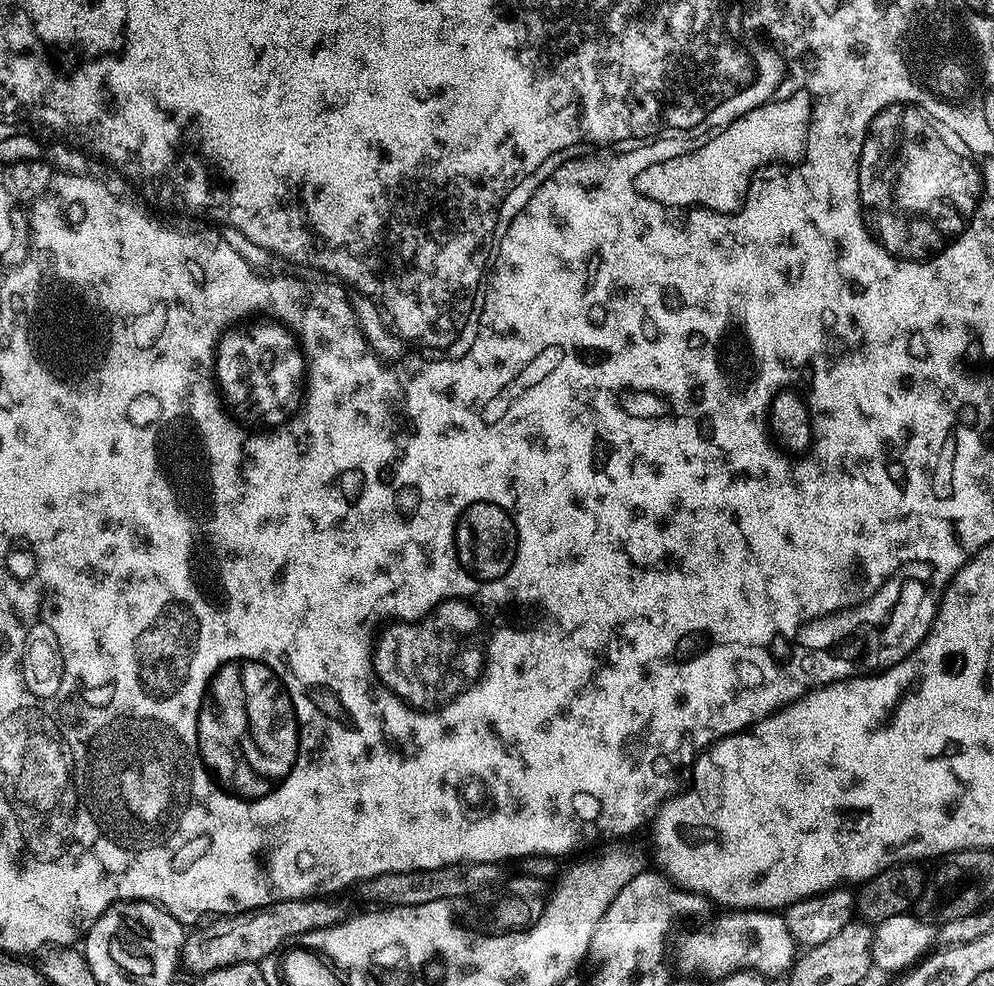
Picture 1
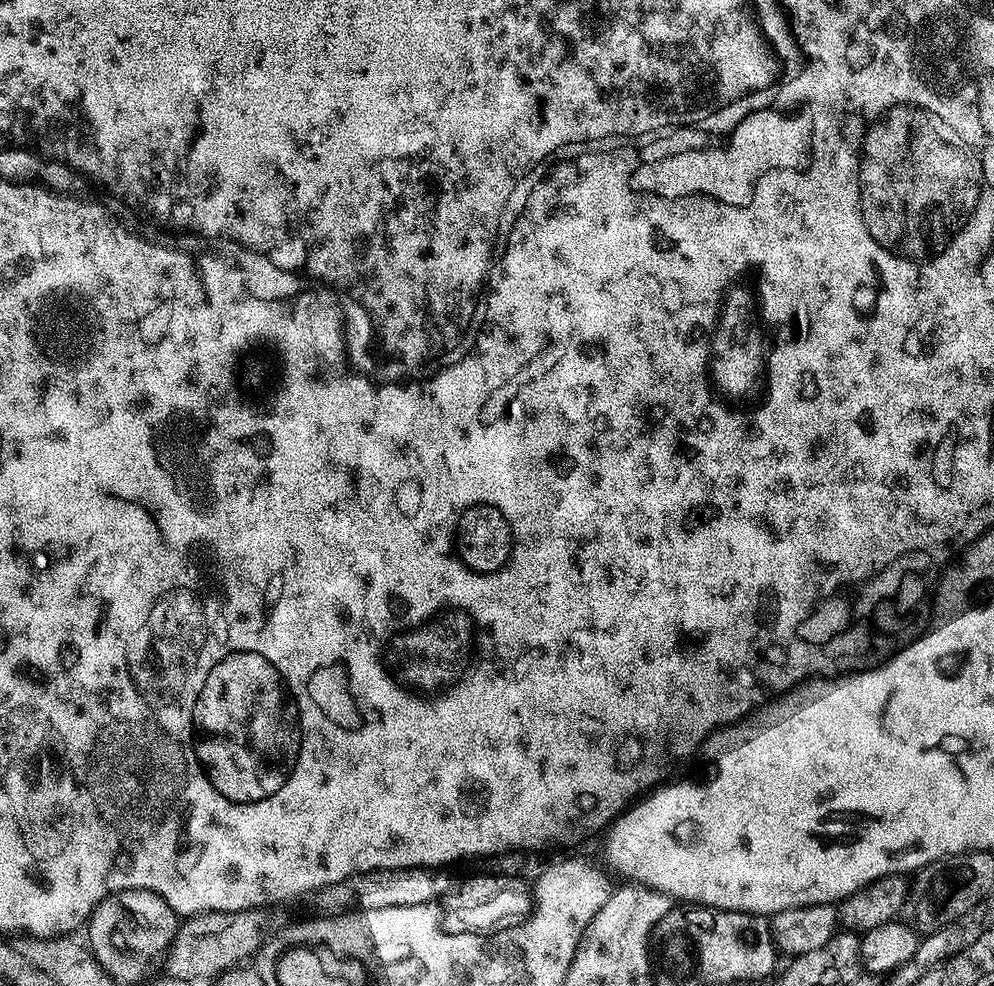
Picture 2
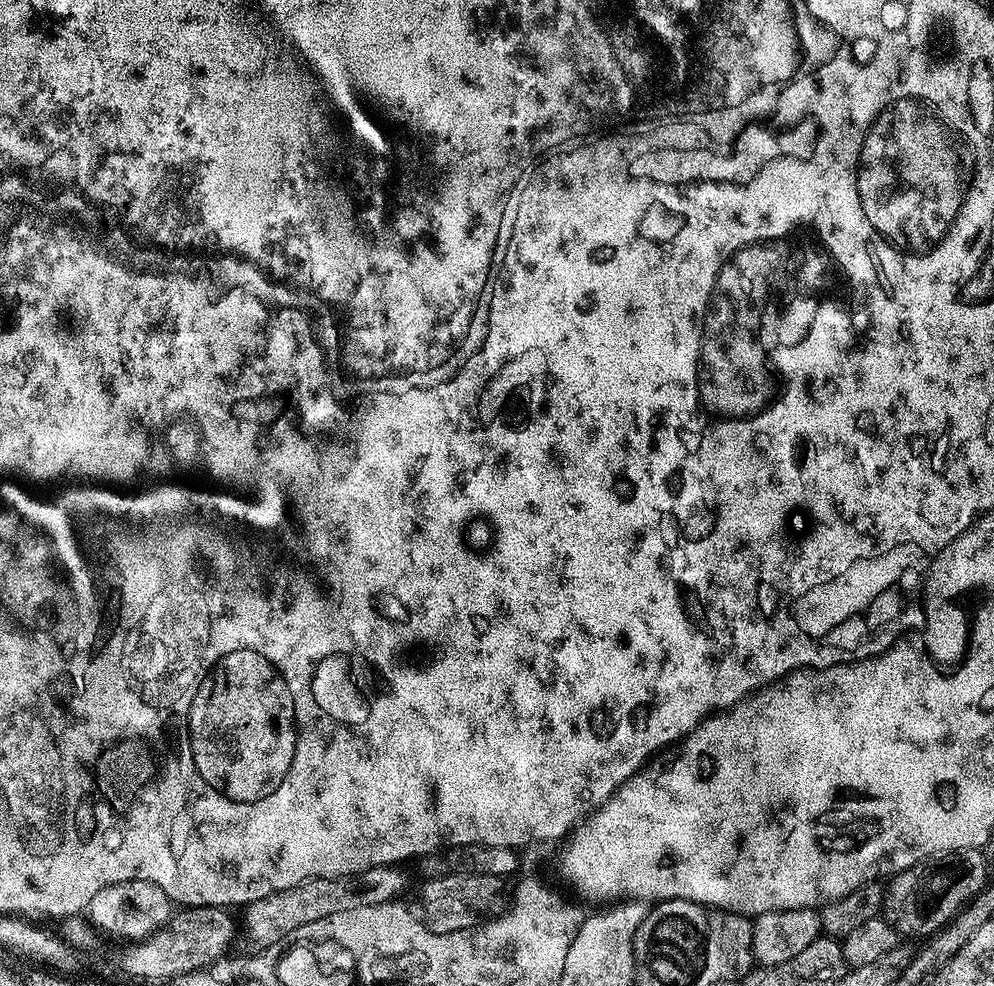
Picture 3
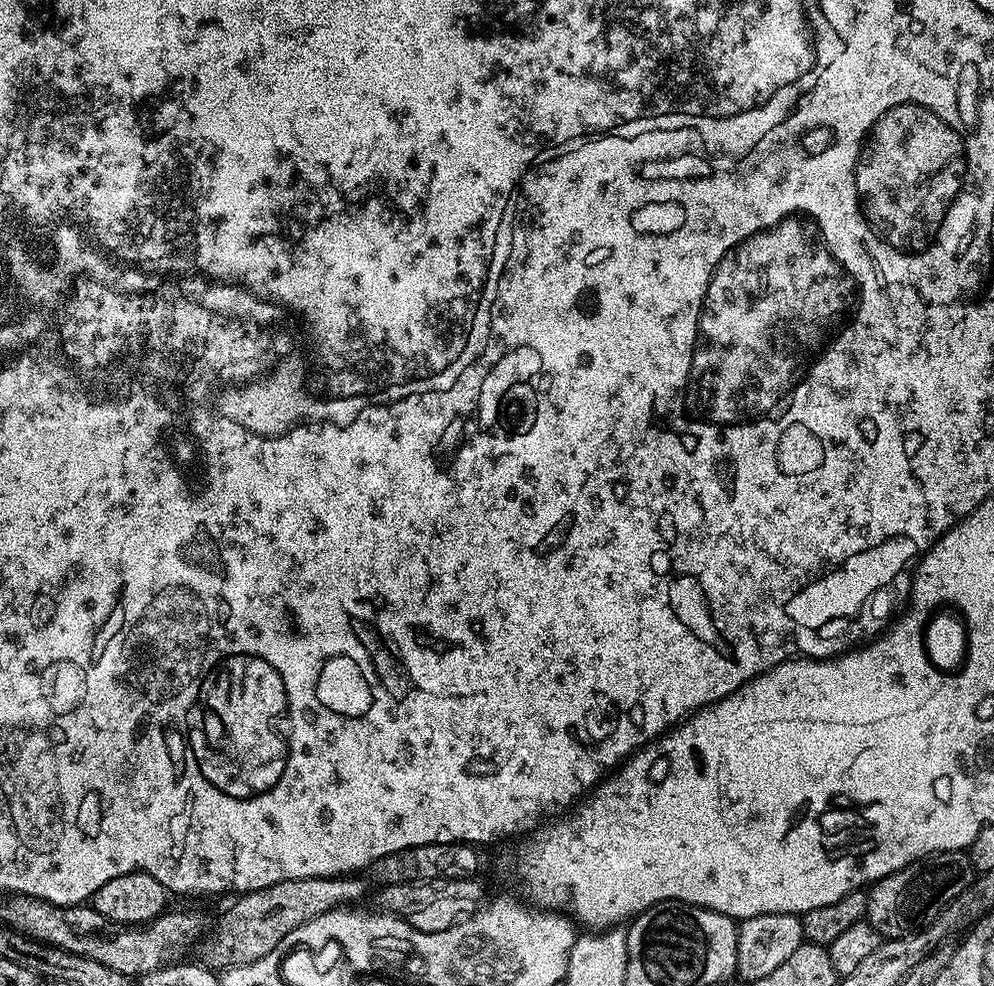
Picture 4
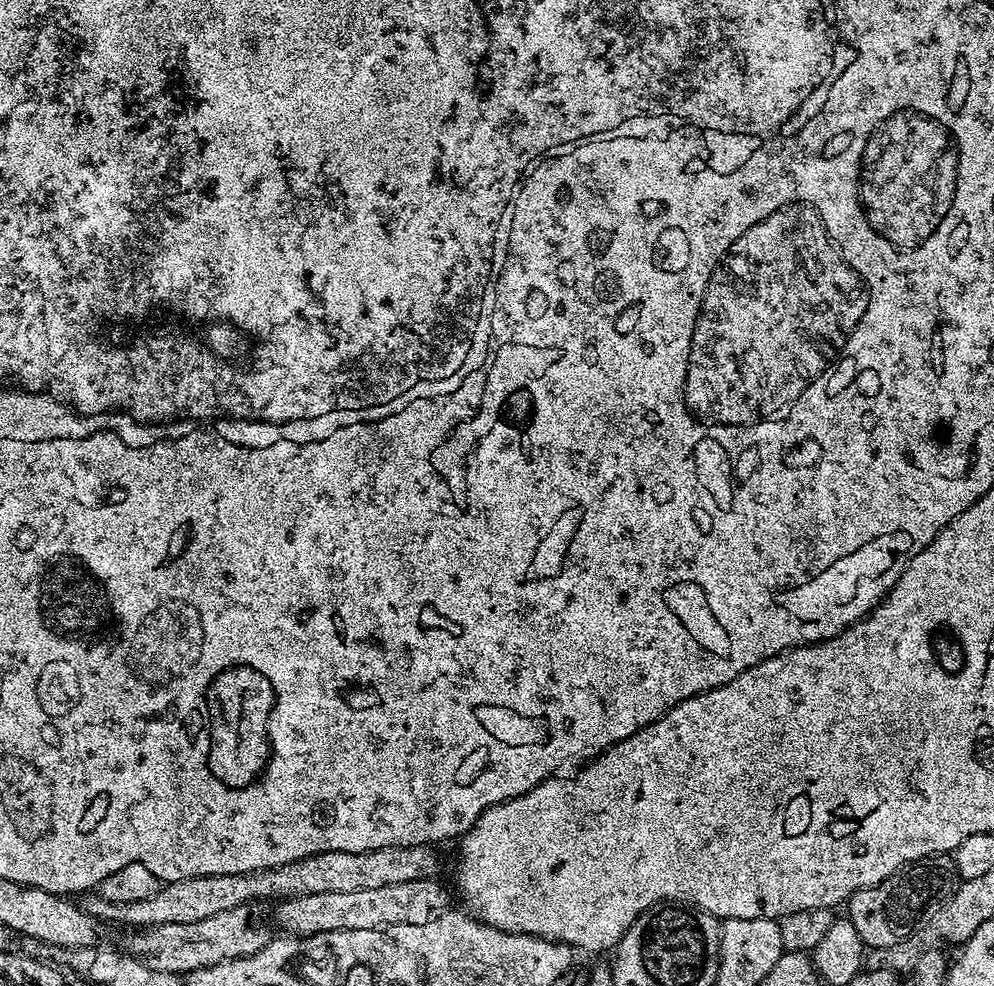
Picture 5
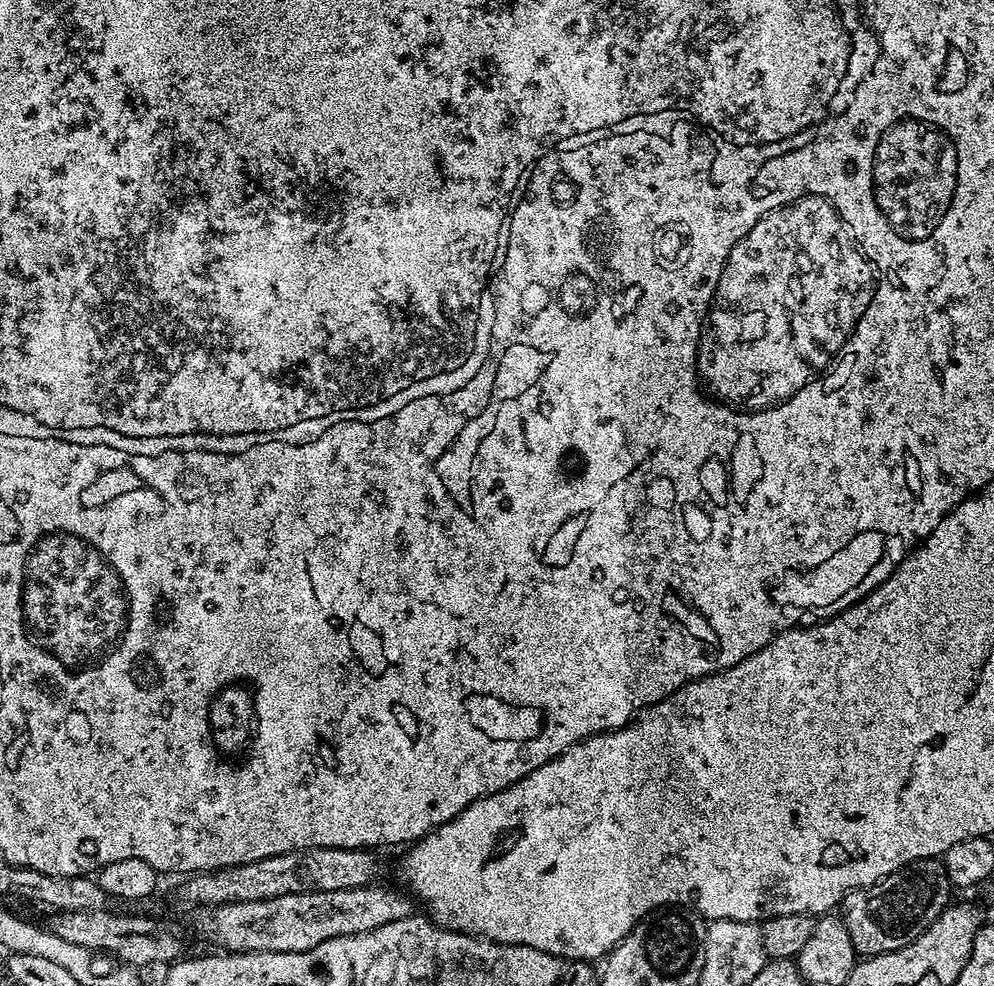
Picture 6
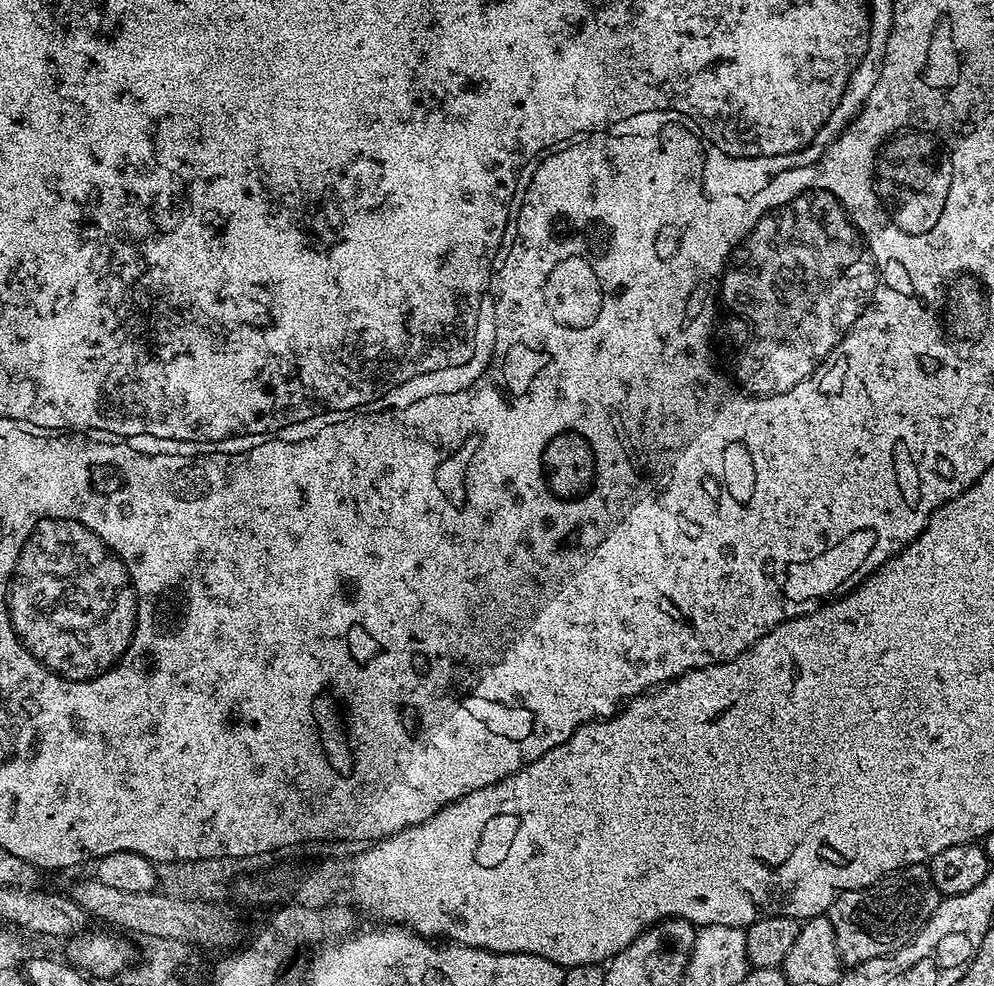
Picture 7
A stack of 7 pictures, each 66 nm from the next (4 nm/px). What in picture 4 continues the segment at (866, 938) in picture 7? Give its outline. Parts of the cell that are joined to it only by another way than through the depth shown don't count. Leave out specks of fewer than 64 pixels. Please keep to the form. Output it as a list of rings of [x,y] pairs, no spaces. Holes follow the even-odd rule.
[[[967,851],[935,852],[923,860],[914,860],[867,889],[866,922],[881,937],[889,940],[908,936],[934,922],[941,910],[966,891],[973,881],[974,869]]]

